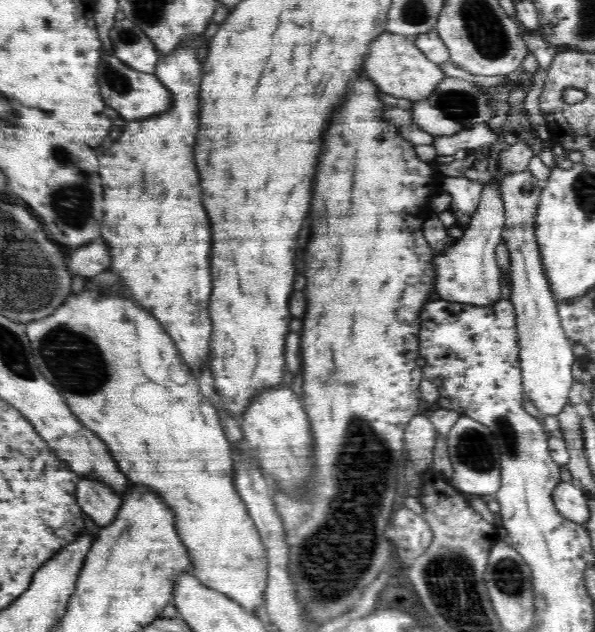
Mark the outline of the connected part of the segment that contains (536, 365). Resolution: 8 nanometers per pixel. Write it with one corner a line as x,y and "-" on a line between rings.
527,169
507,176
502,181
502,200
506,221
501,239
509,248
510,302
515,308
519,361
523,373
523,390
531,402
545,416
557,417
568,405
569,392
573,385
571,365
577,359
573,347
564,332
558,314
558,302
552,295
547,276
540,261
536,244
535,216
543,184

